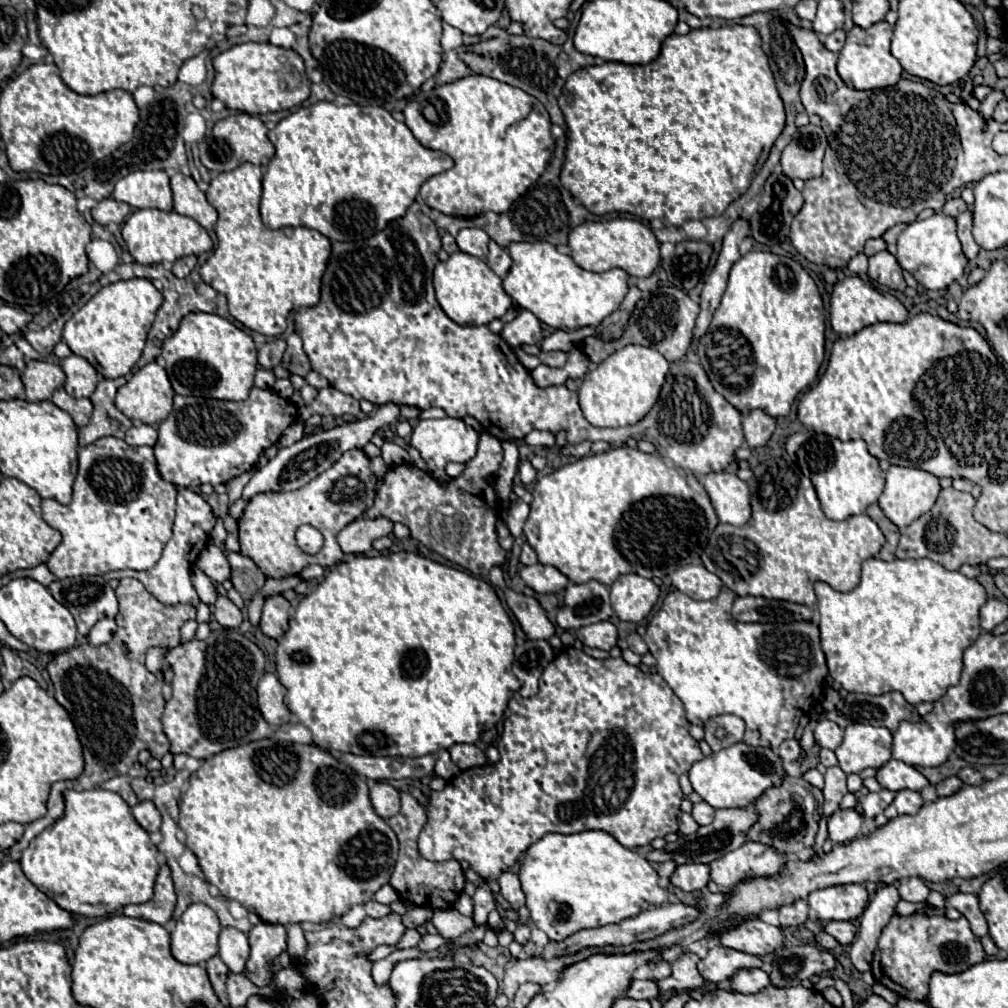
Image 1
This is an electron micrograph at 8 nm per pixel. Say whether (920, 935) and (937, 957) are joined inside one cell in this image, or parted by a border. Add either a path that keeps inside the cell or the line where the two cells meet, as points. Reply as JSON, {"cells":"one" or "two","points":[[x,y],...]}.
{"cells":"one","points":[[930,947]]}

